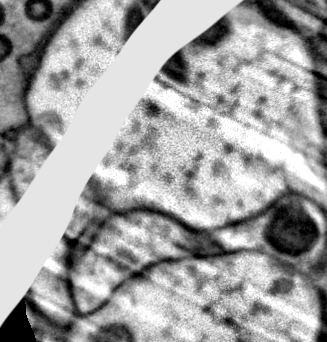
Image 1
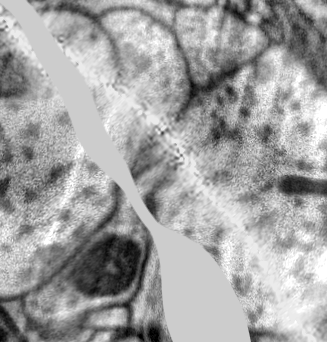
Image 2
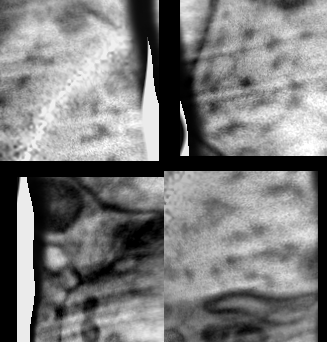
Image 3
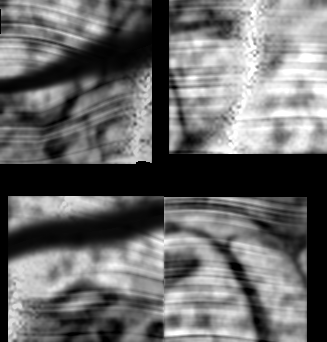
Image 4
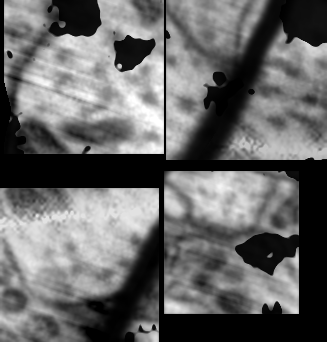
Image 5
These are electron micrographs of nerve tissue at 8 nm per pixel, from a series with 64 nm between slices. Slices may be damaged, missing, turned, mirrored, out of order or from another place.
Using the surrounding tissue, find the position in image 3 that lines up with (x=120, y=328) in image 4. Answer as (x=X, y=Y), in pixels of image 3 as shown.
(x=205, y=334)

